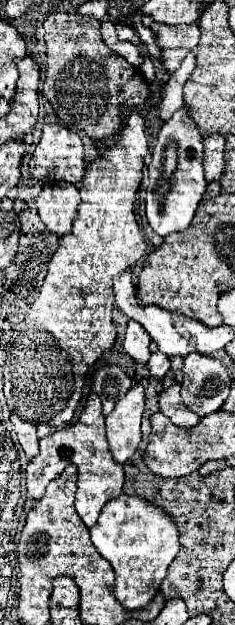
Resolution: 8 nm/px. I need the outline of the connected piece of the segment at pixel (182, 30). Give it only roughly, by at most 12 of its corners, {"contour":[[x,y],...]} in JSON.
{"contour":[[152,23],[156,43],[194,49],[200,29],[192,25]]}

